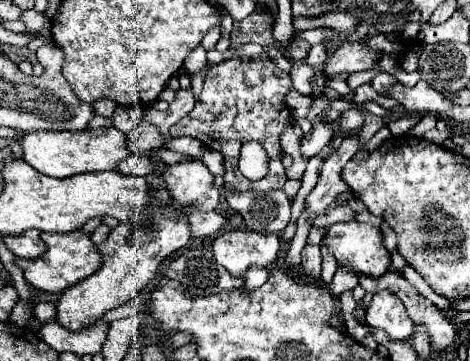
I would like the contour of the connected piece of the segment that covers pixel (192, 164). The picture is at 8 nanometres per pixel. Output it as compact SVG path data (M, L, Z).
M185 159L167 165L163 181L181 205L193 205L197 211L213 211L219 203L219 189L213 187L213 173L197 159Z

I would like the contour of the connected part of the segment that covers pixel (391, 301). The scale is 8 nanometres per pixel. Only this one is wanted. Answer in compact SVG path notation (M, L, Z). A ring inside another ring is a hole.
M379 291L373 295L367 309L367 323L387 331L393 341L403 341L413 333L413 323L403 303L389 291Z

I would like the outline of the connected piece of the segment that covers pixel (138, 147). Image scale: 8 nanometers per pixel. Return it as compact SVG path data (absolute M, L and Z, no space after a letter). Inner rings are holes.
M141 119L137 123L137 127L127 135L129 139L129 149L133 153L143 153L143 151L151 151L151 149L157 149L157 147L163 147L165 143L165 135L159 133L155 129L155 125L151 125L149 121Z

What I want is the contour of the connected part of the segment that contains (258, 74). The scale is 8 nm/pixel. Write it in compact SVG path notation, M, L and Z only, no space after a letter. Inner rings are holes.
M229 59L221 61L217 65L211 65L205 81L203 91L199 95L199 101L195 103L195 109L185 115L179 125L173 125L169 129L171 137L193 137L201 141L207 149L219 151L225 157L225 189L227 191L273 191L283 189L287 175L285 167L281 163L283 151L281 151L281 133L285 125L291 121L289 107L285 103L287 93L293 89L291 77L287 71L281 71L275 67L273 61L265 59ZM245 141L259 141L267 155L269 155L269 173L261 181L249 181L241 175L237 161L239 151Z

